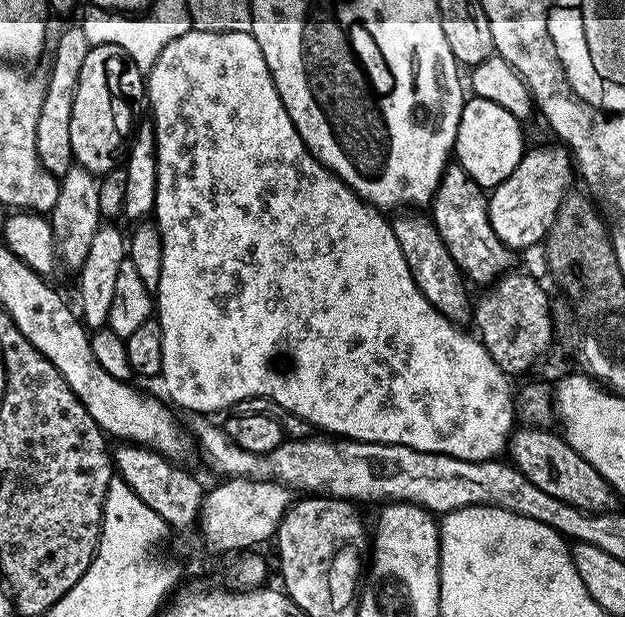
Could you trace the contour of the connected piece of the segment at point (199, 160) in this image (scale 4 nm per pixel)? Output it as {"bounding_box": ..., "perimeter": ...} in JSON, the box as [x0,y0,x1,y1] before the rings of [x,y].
{"bounding_box":[145,29,517,461],"perimeter":[[[192,29],[189,33],[185,33],[185,37],[177,37],[177,41],[169,41],[169,45],[165,45],[165,49],[161,51],[161,57],[157,57],[153,69],[146,72],[145,79],[147,79],[147,99],[151,102],[151,116],[149,116],[149,119],[155,129],[155,152],[157,153],[157,201],[155,202],[153,219],[161,233],[163,252],[161,253],[161,281],[153,303],[157,308],[157,318],[161,325],[161,365],[163,366],[161,380],[163,379],[163,387],[167,390],[168,396],[166,395],[166,398],[176,408],[184,407],[184,412],[187,413],[215,413],[211,411],[223,411],[226,407],[227,410],[234,408],[236,403],[246,399],[271,399],[289,413],[304,419],[311,424],[312,428],[319,430],[320,427],[323,430],[320,432],[331,437],[355,439],[359,443],[409,445],[409,449],[432,451],[433,453],[441,453],[465,461],[499,459],[502,456],[502,451],[504,454],[508,450],[511,436],[517,427],[517,399],[513,394],[513,387],[511,391],[512,380],[497,365],[497,361],[493,361],[493,357],[489,357],[485,345],[479,342],[470,330],[468,330],[469,332],[463,331],[467,329],[453,322],[452,319],[448,319],[446,315],[441,314],[423,296],[421,289],[417,289],[409,265],[405,261],[405,253],[401,253],[401,245],[397,245],[397,237],[393,233],[388,216],[383,216],[386,214],[380,213],[364,199],[360,199],[351,188],[343,184],[332,171],[327,170],[315,158],[315,155],[305,145],[305,141],[301,141],[301,133],[297,133],[297,129],[277,93],[277,85],[269,73],[269,65],[265,65],[261,45],[257,45],[257,41],[252,37],[250,31],[201,32]]]}

